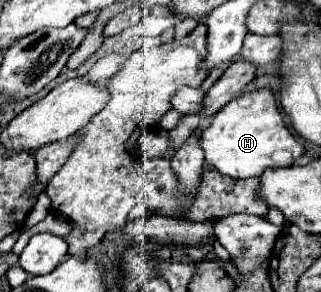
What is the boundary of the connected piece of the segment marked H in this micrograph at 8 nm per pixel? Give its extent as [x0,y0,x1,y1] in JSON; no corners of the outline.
[199,88,303,178]

